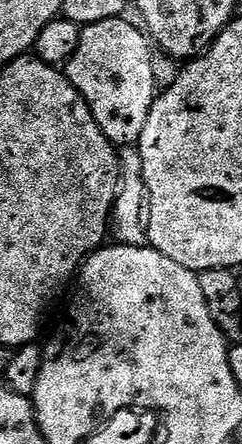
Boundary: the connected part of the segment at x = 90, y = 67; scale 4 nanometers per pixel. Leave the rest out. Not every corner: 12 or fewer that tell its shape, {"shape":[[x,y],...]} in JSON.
{"shape":[[124,17],[87,24],[64,67],[103,135],[139,142],[154,51]]}

